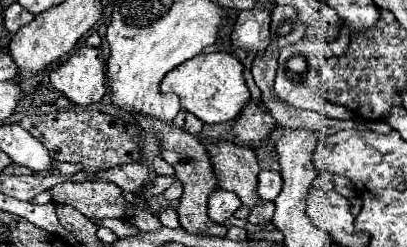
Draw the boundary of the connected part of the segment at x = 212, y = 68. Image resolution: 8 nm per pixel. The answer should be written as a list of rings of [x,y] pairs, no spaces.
[[[208,53],[196,55],[170,73],[160,83],[162,93],[174,93],[180,99],[182,109],[196,115],[204,123],[224,123],[238,117],[240,109],[250,99],[250,93],[244,83],[242,63],[230,53]]]

